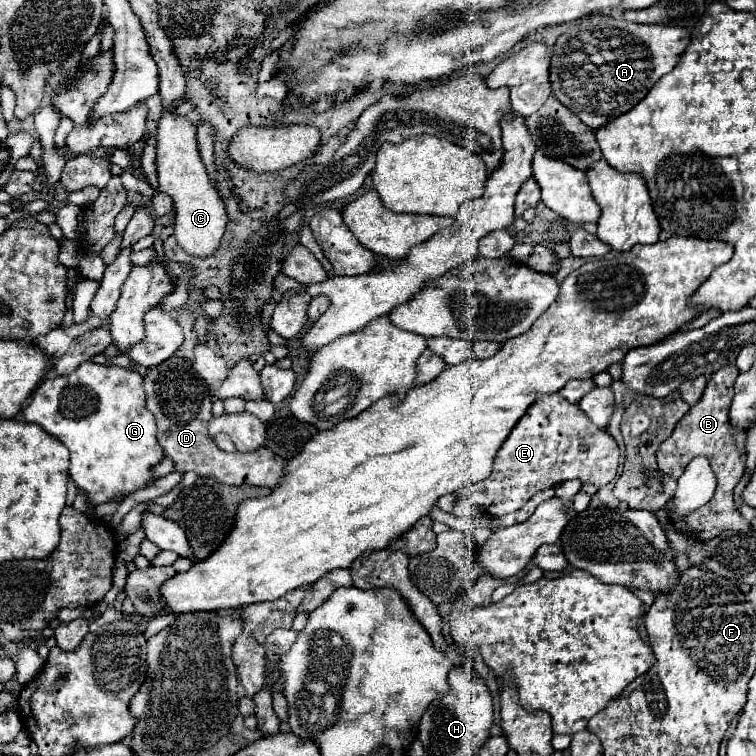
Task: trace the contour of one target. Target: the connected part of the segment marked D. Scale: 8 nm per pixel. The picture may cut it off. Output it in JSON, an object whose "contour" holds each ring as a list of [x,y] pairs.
{"contour":[[[173,355],[161,365],[147,369],[143,379],[147,393],[147,409],[155,415],[157,421],[157,441],[163,447],[165,457],[173,459],[175,471],[187,473],[193,471],[199,477],[211,477],[225,485],[261,485],[275,487],[283,471],[285,459],[261,447],[249,453],[225,453],[207,433],[207,423],[211,419],[211,393],[207,383],[197,375],[191,361]]]}

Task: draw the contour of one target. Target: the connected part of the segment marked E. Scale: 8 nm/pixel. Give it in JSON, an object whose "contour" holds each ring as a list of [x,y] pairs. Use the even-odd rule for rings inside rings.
{"contour":[[[555,393],[553,397],[541,397],[521,417],[517,429],[501,445],[491,475],[477,485],[459,489],[455,495],[467,497],[491,517],[501,517],[521,509],[537,491],[557,487],[567,479],[581,479],[581,483],[591,483],[601,489],[615,477],[617,467],[619,447],[615,439],[605,429],[597,429],[577,405]]]}

